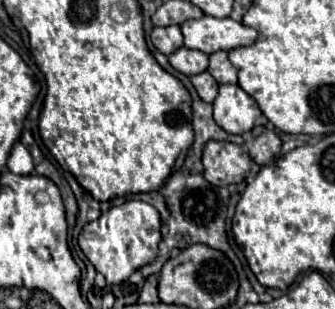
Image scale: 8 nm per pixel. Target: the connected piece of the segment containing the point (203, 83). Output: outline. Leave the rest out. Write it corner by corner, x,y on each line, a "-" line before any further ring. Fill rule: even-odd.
200,72
192,76
192,84
204,102
212,102
218,94
218,82
208,72

